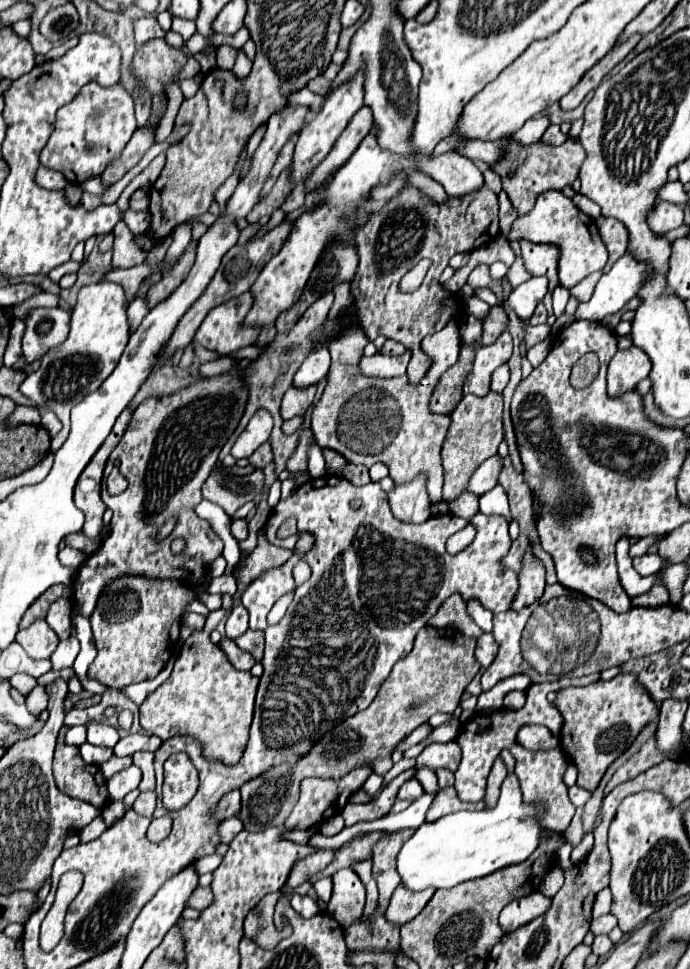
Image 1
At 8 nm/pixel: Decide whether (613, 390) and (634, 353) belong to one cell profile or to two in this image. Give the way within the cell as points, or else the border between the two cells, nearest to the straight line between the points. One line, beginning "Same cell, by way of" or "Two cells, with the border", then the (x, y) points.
Same cell, by way of (612, 380)

